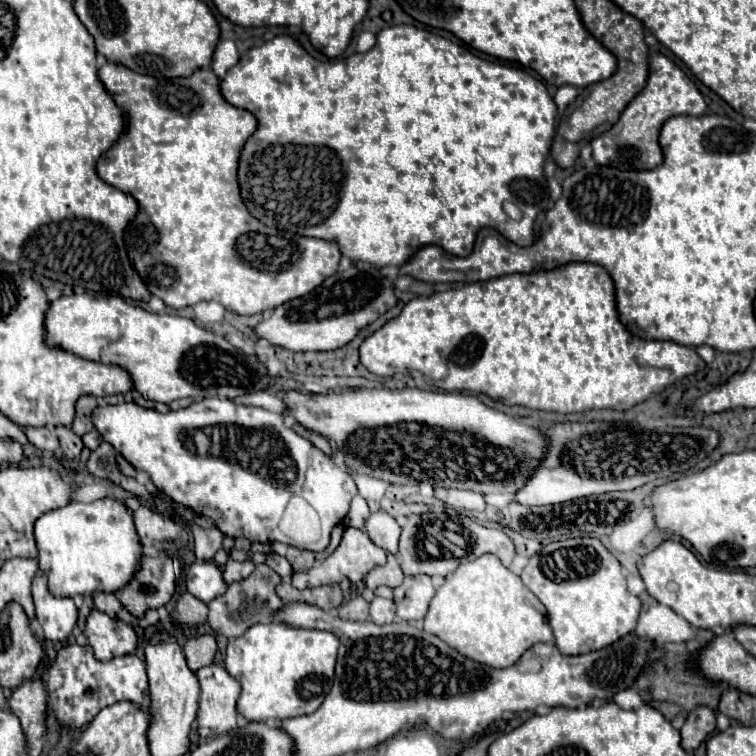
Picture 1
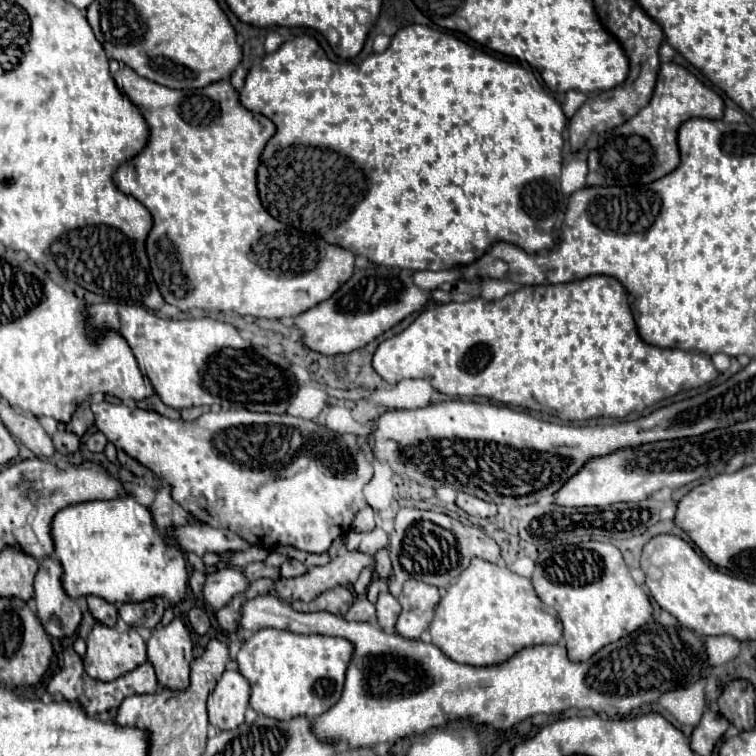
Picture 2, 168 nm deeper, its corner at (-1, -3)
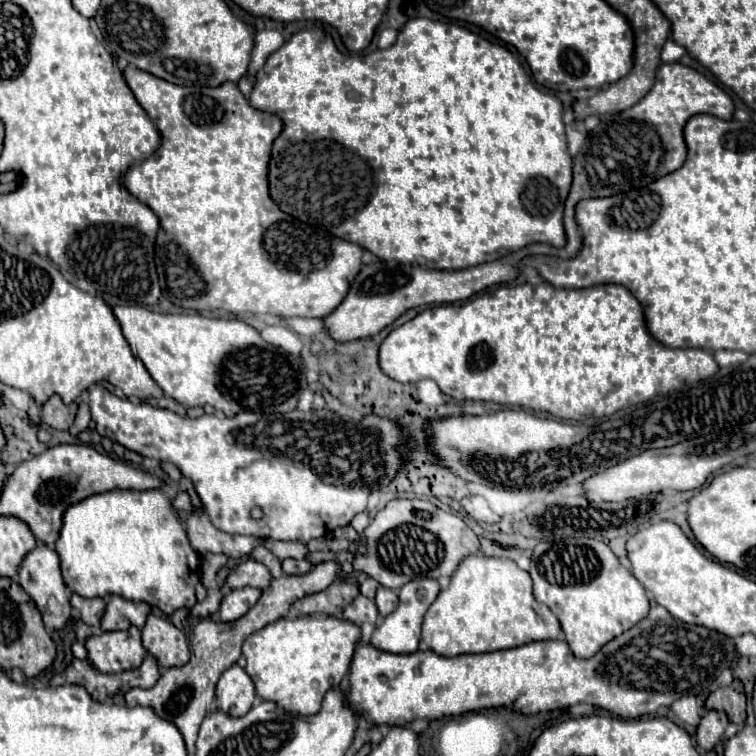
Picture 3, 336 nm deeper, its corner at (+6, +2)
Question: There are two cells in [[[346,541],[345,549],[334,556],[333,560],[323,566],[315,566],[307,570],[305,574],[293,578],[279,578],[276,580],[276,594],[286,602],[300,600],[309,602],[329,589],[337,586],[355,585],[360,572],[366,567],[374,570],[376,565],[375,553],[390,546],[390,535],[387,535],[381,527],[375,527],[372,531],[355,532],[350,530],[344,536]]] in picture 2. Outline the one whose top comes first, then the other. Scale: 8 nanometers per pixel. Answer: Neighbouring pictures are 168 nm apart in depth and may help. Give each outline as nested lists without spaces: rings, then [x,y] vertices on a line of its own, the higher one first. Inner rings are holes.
[[[375,527],[372,531],[355,532],[350,530],[344,536],[346,550],[363,551],[375,556],[375,553],[390,546],[390,535],[387,535],[381,527]]]
[[[343,549],[327,565],[310,568],[299,577],[276,580],[276,594],[286,602],[309,602],[334,587],[355,585],[360,572],[366,567],[374,570],[375,565],[375,556]]]

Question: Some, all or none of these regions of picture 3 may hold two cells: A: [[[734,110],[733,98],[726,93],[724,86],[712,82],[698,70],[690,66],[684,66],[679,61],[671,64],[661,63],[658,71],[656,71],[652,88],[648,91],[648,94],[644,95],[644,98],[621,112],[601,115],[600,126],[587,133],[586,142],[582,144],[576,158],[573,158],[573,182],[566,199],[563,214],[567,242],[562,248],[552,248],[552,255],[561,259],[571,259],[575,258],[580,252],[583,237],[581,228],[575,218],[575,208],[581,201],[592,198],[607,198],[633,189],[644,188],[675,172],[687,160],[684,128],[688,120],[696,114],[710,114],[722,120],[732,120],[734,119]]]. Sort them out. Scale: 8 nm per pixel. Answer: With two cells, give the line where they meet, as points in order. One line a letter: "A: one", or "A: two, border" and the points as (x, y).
A: one

